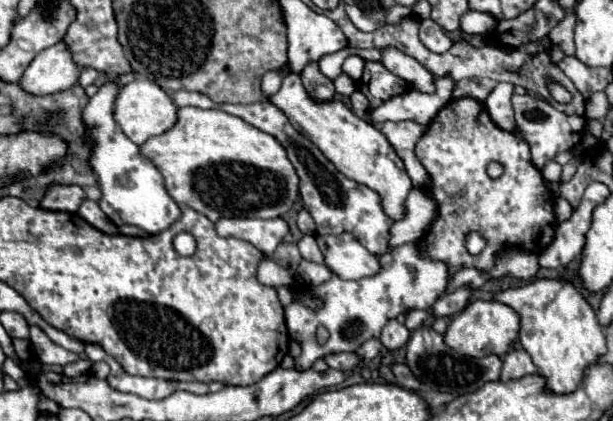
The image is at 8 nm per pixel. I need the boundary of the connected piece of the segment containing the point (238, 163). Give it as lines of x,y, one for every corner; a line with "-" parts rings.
181,107
181,109
179,109
179,119
177,119
177,123
175,123
169,131
165,131
163,135
157,135
157,137
147,139
147,143
141,145
141,153
161,171
169,195
171,195
179,205
187,205
187,207
195,209
197,213
205,215
205,217
211,219
211,221
217,221
217,219
223,219
223,217
261,217
261,219
283,217
283,215
293,207
293,203
299,199
299,177
297,177
295,167
291,165
291,161
289,161
289,157
287,157
283,145
281,145
273,135
269,135
269,133
265,133
265,131
261,131
261,129
249,125
249,123
245,123
243,119
239,119
239,117
235,117
235,115
229,115
229,113
225,113
225,111
219,111
219,109
209,109
209,111
205,111
205,109
197,109
197,107

